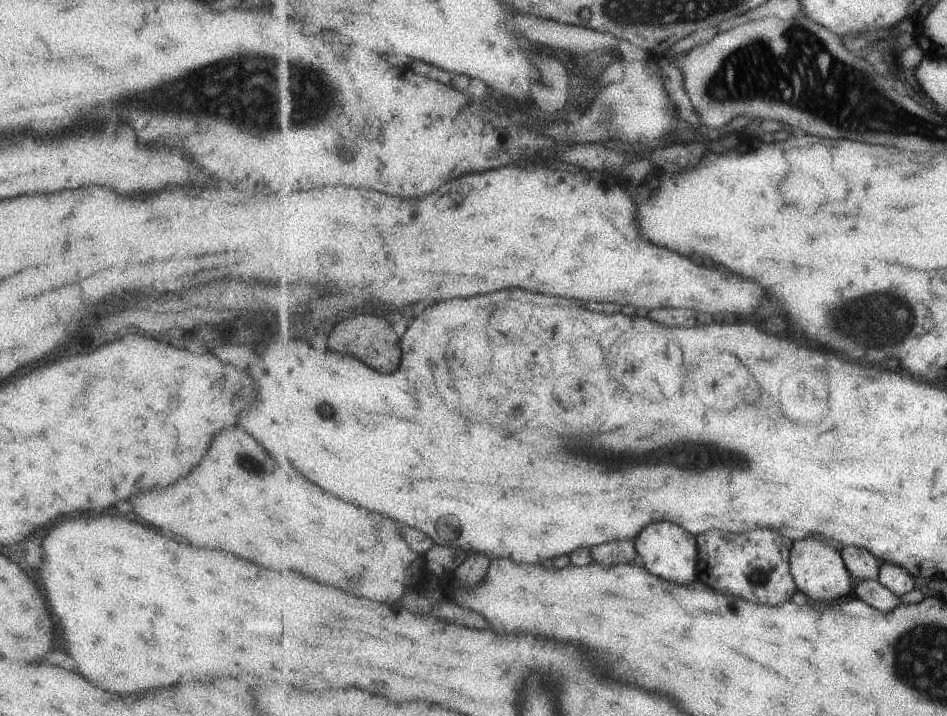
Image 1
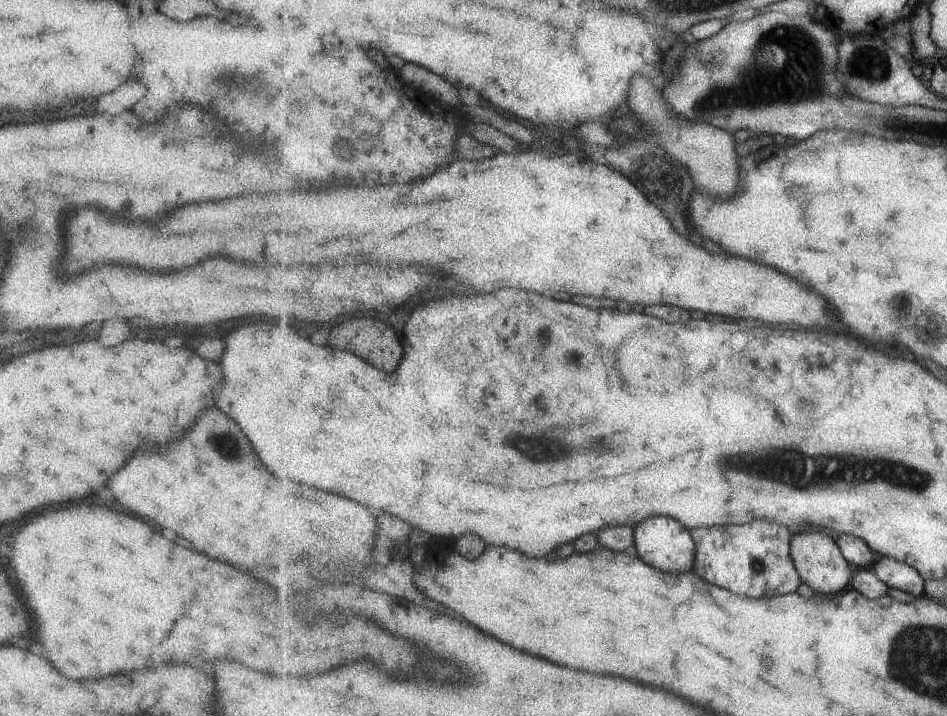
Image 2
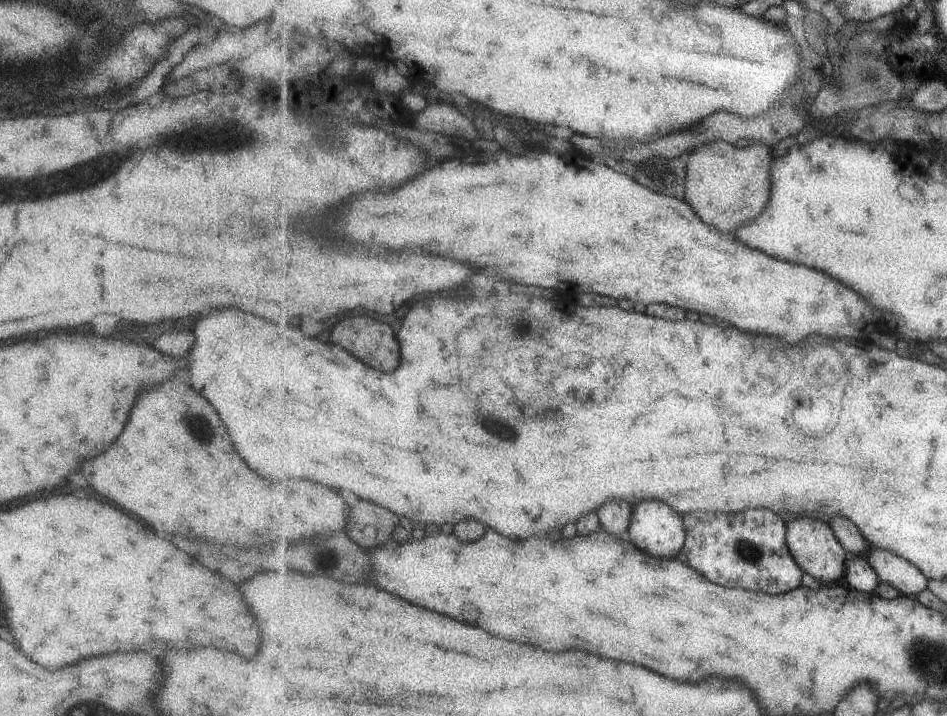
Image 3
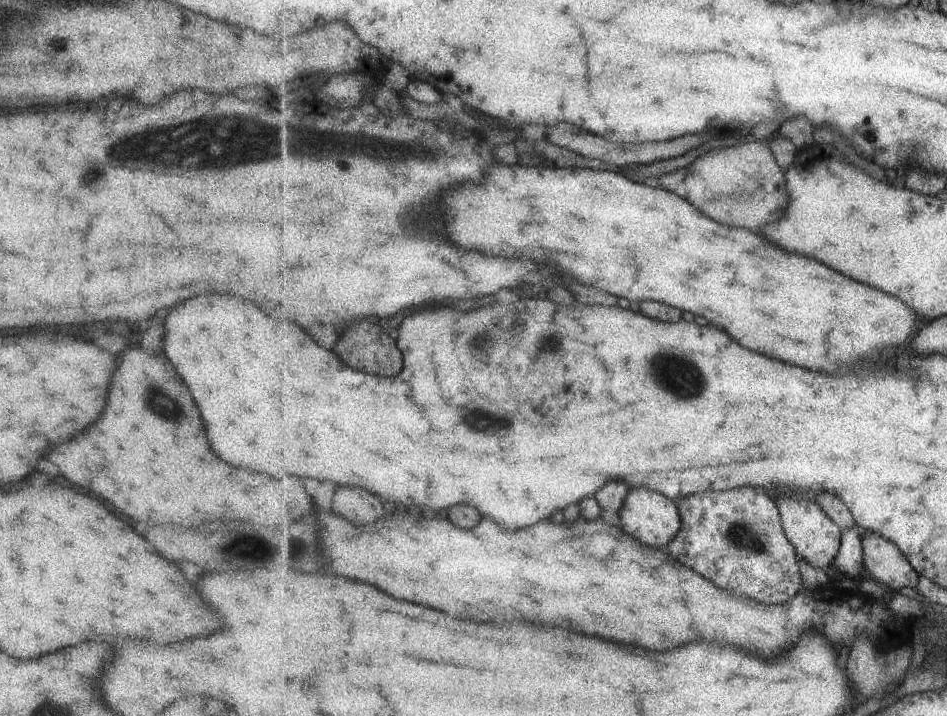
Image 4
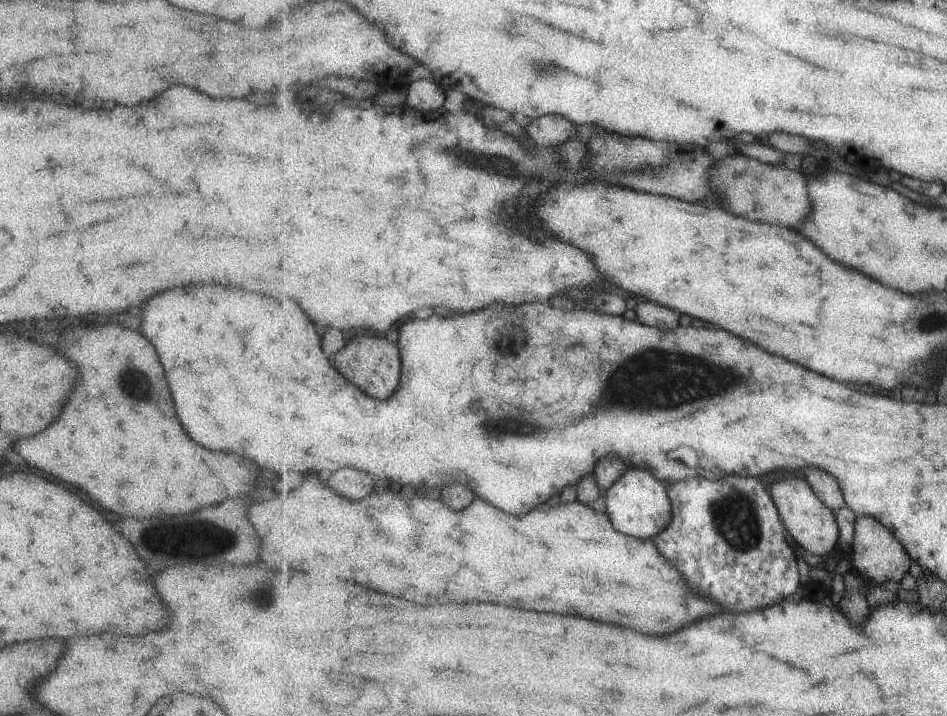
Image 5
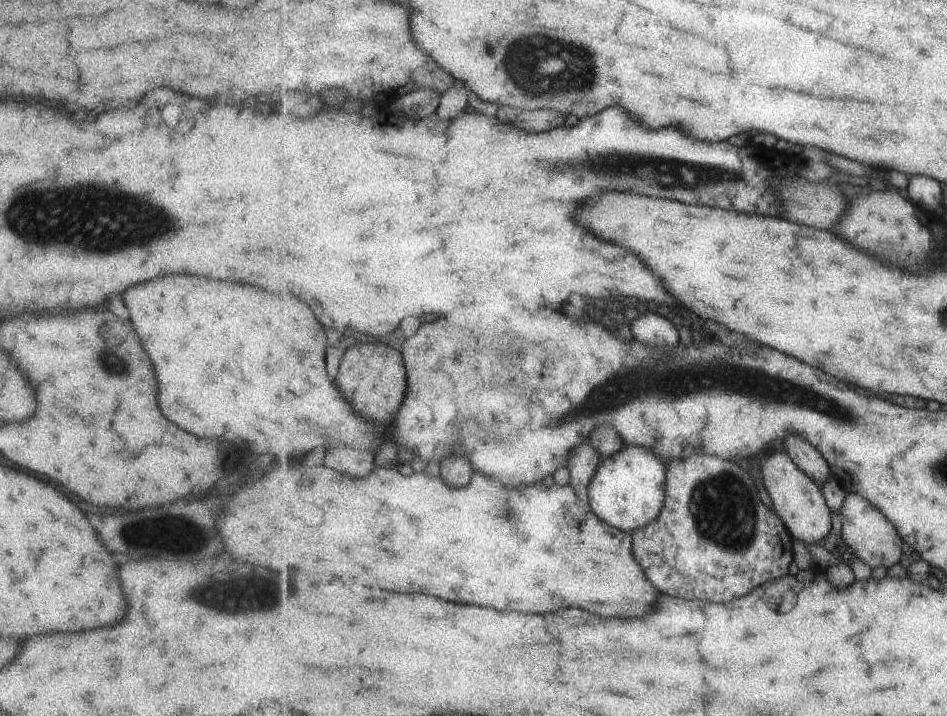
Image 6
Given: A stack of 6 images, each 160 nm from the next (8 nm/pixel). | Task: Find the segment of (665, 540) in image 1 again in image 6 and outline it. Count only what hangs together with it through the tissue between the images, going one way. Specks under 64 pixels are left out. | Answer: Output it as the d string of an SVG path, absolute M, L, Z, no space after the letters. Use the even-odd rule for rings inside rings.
M625 446L617 454L602 458L587 486L589 503L603 522L633 534L650 525L666 505L669 463L645 447Z

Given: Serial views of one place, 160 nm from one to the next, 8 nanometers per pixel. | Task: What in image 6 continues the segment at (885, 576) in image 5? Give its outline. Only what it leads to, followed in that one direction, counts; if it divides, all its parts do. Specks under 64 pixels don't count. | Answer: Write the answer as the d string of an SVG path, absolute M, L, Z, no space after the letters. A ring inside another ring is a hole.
M849 493L842 508L841 537L846 546L852 549L853 558L861 560L871 569L877 566L891 568L903 560L903 538L898 528L886 517L886 514L857 493Z

